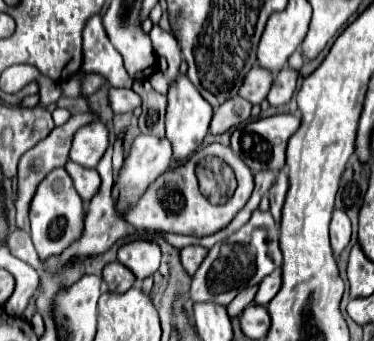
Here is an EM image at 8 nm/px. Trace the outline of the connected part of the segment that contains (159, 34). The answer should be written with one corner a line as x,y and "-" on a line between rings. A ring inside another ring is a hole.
154,26
150,32
150,40
152,40
156,54
168,60
166,78
168,78
168,84
174,84
180,76
180,48
178,48
174,34
164,32
160,26

